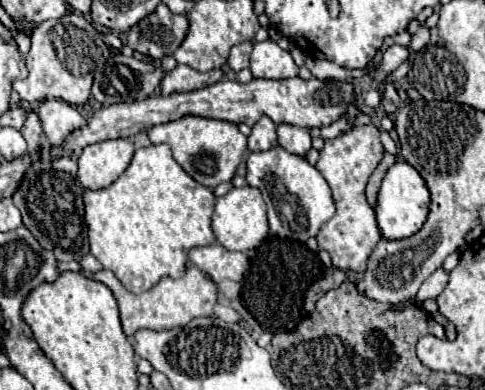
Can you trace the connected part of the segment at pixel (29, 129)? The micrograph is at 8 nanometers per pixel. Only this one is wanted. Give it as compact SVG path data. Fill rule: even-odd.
M26 107L24 111L26 111L26 121L24 121L24 125L22 125L20 131L22 131L22 137L28 143L28 151L34 151L38 147L48 145L48 141L44 139L44 131L40 127L40 119L38 119L36 111L32 111L30 107Z

